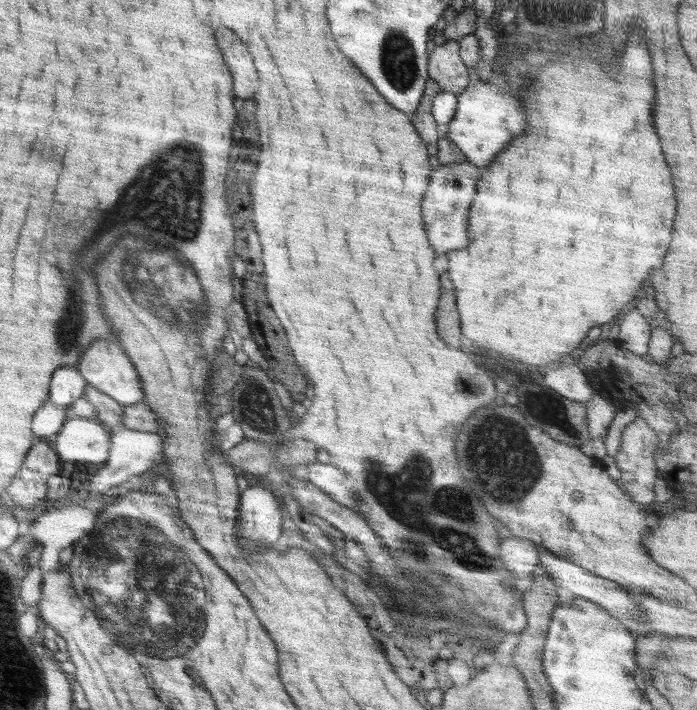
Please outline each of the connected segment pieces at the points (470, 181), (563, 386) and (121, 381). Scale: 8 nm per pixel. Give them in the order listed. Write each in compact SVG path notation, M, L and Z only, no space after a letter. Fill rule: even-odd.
M470 161L440 165L431 171L428 190L422 197L422 216L428 240L437 256L448 252L462 250L470 244L468 220L471 214L469 207L476 196L478 180L484 176L487 167L477 167Z
M571 356L545 370L546 384L560 395L585 404L594 394L588 375Z
M98 338L86 348L85 356L78 362L78 372L93 386L117 400L120 404L138 404L144 400L144 391L140 387L140 377L136 373L134 363L115 340Z

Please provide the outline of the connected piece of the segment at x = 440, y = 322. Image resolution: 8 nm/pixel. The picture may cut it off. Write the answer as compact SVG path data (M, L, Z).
M448 272L440 275L441 280L441 292L440 304L438 304L438 310L436 310L436 330L438 334L442 336L444 342L448 342L450 346L456 346L460 348L460 320L458 320L458 310L456 310L455 290Z

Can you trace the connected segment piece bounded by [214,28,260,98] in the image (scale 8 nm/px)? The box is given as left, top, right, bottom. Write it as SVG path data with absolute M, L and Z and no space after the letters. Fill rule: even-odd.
M226 28L216 30L218 48L226 60L226 66L234 78L234 94L238 98L252 98L260 86L254 62L246 52L246 46Z

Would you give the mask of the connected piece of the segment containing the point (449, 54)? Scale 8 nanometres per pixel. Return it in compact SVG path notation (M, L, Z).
M446 40L444 44L435 47L429 55L427 73L429 79L440 85L442 91L456 96L473 83L467 66L459 56L457 40Z

